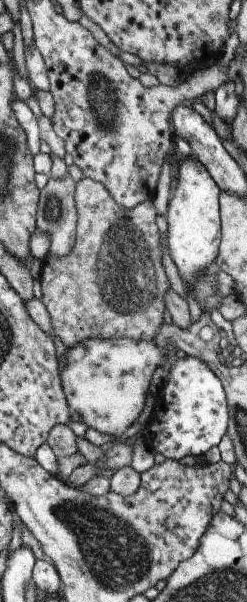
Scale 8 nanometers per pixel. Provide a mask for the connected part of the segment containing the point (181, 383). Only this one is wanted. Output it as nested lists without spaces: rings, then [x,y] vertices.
[[[181,355],[167,372],[166,383],[160,393],[162,408],[148,425],[150,450],[159,452],[166,459],[180,461],[186,456],[199,457],[217,446],[227,434],[229,409],[221,381],[201,360]]]

